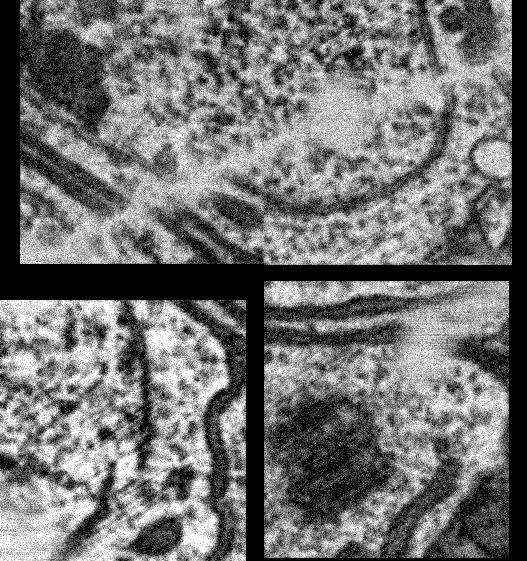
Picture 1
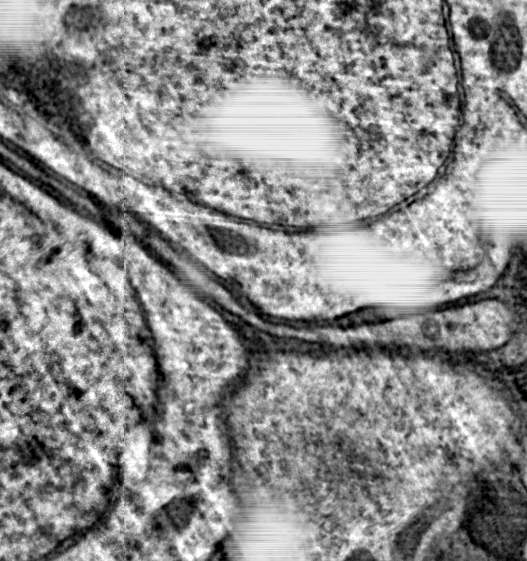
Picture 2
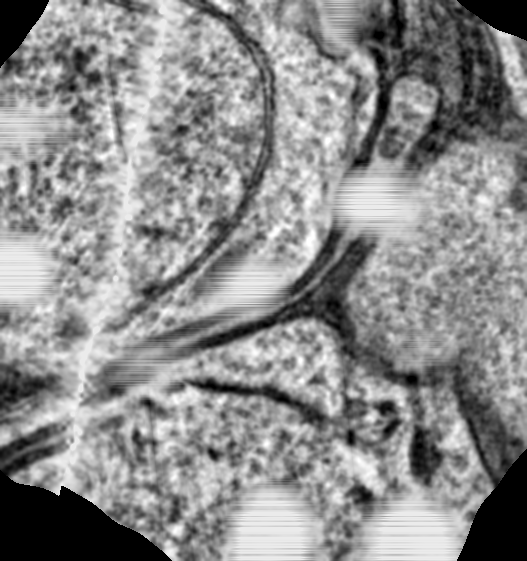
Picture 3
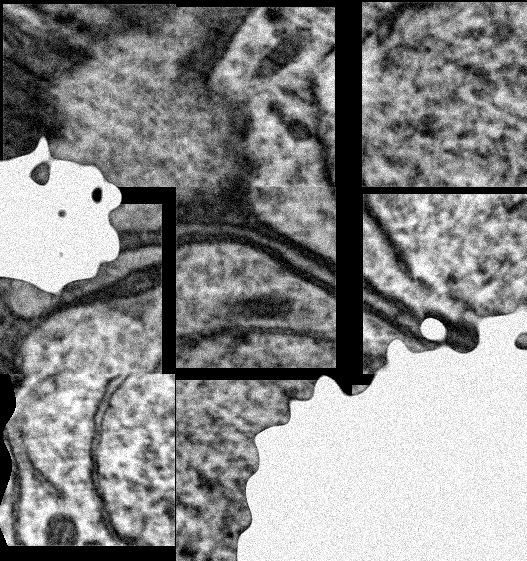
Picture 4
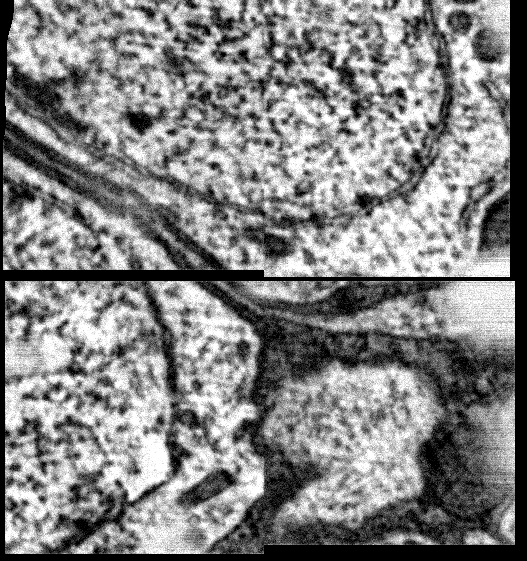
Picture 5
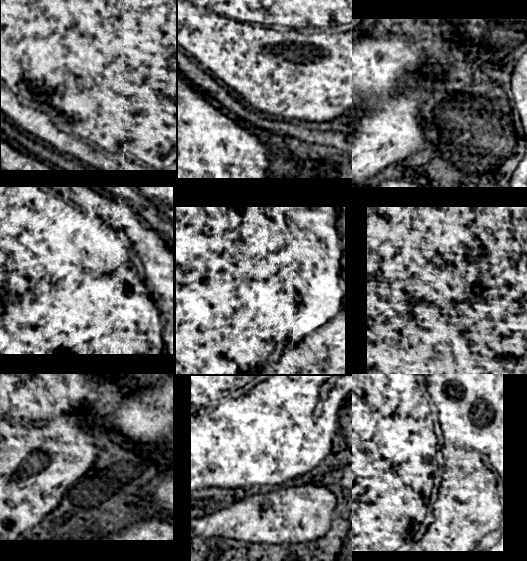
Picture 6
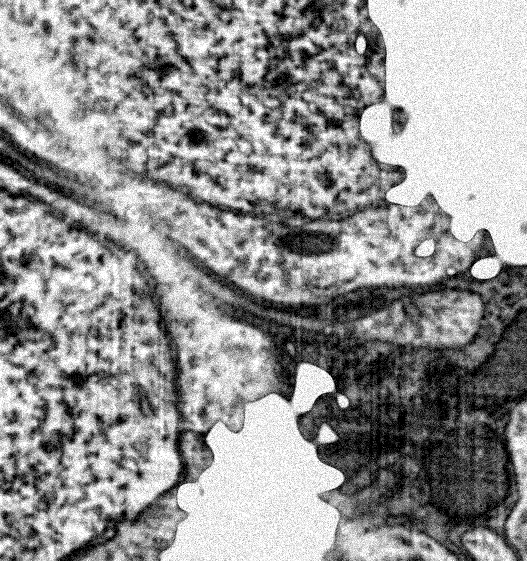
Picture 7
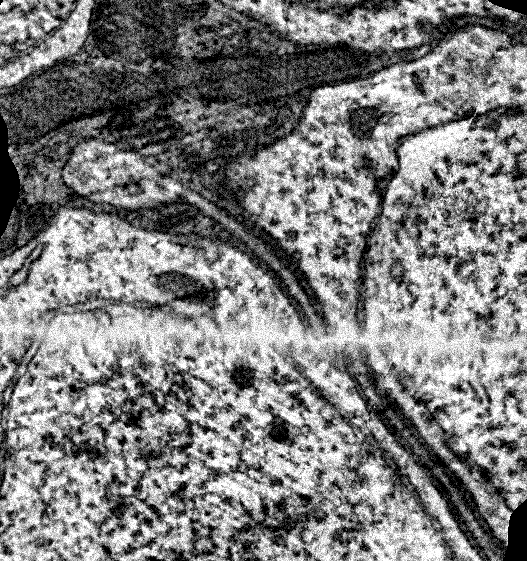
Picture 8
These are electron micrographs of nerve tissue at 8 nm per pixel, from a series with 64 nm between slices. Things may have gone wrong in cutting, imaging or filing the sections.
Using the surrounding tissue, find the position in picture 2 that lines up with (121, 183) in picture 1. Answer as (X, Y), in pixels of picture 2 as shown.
(112, 194)

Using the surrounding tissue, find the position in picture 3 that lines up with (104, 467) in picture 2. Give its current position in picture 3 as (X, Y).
(349, 500)

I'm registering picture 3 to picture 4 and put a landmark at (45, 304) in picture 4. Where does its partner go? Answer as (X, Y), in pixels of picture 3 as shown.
(390, 106)

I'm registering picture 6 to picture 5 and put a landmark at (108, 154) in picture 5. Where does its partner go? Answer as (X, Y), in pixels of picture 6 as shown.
(106, 148)

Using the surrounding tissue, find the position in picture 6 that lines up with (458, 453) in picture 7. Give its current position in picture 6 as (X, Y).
(463, 105)

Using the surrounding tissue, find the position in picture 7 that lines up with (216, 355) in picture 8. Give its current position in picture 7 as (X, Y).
(282, 180)

